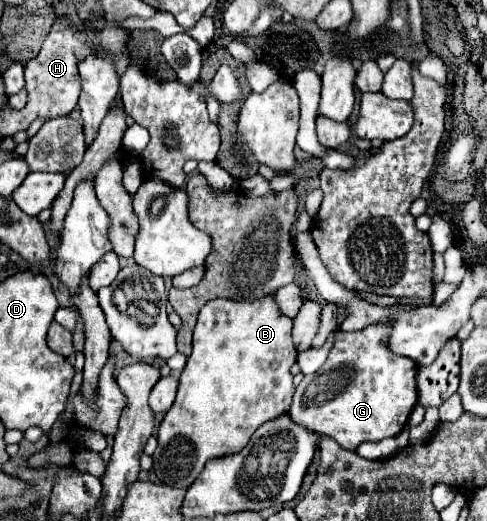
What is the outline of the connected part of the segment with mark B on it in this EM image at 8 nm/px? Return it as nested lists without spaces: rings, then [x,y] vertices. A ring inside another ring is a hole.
[[[274,295],[254,301],[212,299],[200,309],[194,329],[194,349],[180,375],[176,401],[160,423],[158,447],[152,455],[154,473],[162,483],[188,489],[208,459],[240,451],[264,421],[288,411],[294,395],[290,367],[296,363],[290,331],[292,319],[278,309]]]

